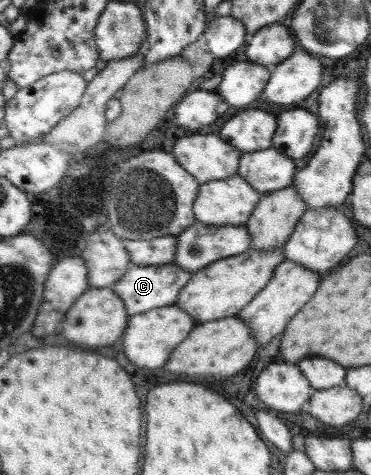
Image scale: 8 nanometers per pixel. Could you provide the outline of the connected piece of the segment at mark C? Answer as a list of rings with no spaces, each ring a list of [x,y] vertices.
[[[132,264],[126,274],[118,279],[111,289],[124,302],[128,315],[135,315],[150,309],[174,305],[176,299],[178,299],[178,293],[190,281],[190,277],[188,271],[181,270],[174,264],[157,266],[137,266]]]

